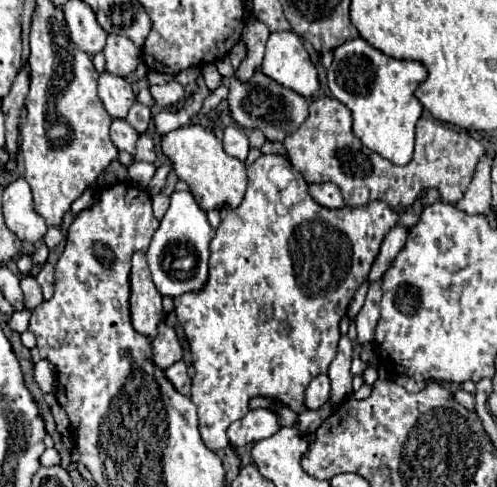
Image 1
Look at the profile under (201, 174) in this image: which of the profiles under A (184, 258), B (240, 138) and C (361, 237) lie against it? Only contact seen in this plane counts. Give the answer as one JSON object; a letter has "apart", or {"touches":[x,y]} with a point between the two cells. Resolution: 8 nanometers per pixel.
{"A":{"touches":[196,201]},"B":{"touches":[229,154]},"C":{"touches":[244,192]}}

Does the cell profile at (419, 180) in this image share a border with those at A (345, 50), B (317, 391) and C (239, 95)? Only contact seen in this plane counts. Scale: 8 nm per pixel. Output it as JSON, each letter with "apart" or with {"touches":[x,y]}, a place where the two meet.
{"A":{"touches":[368,147]},"B":"apart","C":{"touches":[301,124]}}

